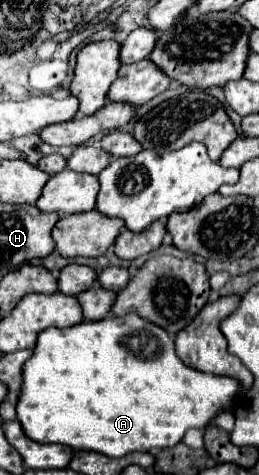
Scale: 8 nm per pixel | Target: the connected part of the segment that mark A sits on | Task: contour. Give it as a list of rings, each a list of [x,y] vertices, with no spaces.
[[[127,314],[127,316],[107,316],[103,320],[97,322],[81,322],[69,328],[47,328],[39,334],[37,338],[37,346],[33,350],[33,356],[25,362],[23,366],[23,390],[19,396],[19,408],[17,408],[17,418],[25,430],[25,434],[35,440],[35,442],[57,442],[57,444],[67,444],[71,448],[85,448],[85,450],[95,450],[101,452],[109,458],[121,458],[125,454],[131,452],[149,452],[151,448],[173,448],[177,446],[185,432],[191,428],[205,428],[217,414],[221,412],[231,412],[235,408],[235,402],[239,398],[239,390],[241,384],[235,378],[227,378],[227,376],[215,376],[215,374],[207,374],[207,372],[199,372],[187,364],[183,364],[183,360],[179,360],[177,352],[175,352],[175,342],[173,338],[167,334],[167,330],[141,320],[139,314]]]

